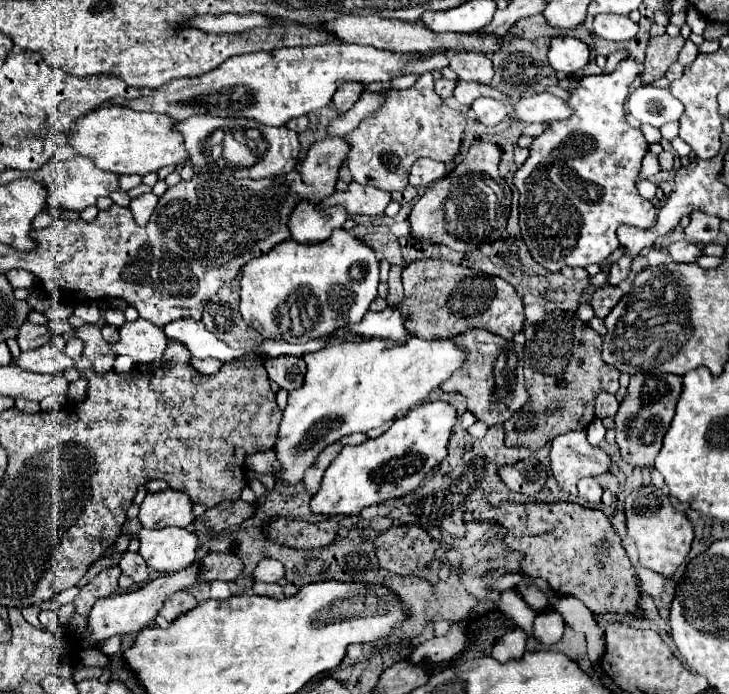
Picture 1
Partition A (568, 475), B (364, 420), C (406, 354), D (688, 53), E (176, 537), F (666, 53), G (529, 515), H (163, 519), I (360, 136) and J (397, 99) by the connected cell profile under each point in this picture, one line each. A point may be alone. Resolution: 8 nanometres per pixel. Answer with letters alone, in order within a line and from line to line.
A
B C
D
E
F
G
H
I J

